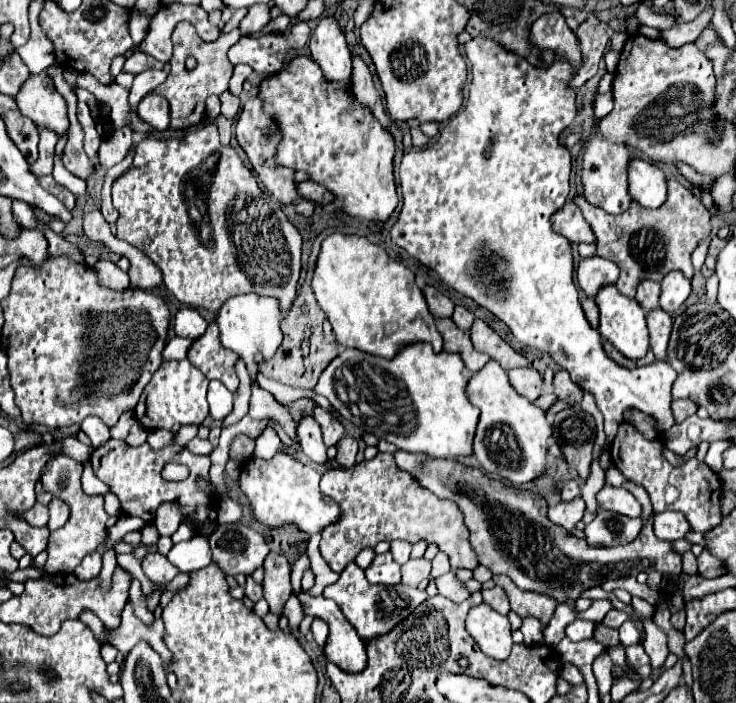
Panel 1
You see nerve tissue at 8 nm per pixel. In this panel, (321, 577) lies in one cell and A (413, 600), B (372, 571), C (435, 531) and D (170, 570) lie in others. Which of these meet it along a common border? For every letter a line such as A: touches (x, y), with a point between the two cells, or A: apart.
A: touches (330, 584)
B: apart
C: touches (326, 561)
D: apart

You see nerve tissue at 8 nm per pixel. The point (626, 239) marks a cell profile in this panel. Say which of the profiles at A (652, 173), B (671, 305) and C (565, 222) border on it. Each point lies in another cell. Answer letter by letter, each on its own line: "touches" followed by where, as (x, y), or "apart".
A: touches (657, 206)
B: touches (678, 270)
C: touches (585, 220)

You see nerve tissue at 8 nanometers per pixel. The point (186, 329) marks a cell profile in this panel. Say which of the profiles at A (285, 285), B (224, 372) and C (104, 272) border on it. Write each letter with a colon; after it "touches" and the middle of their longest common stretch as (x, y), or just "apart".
A: touches (190, 306)
B: touches (201, 334)
C: apart

